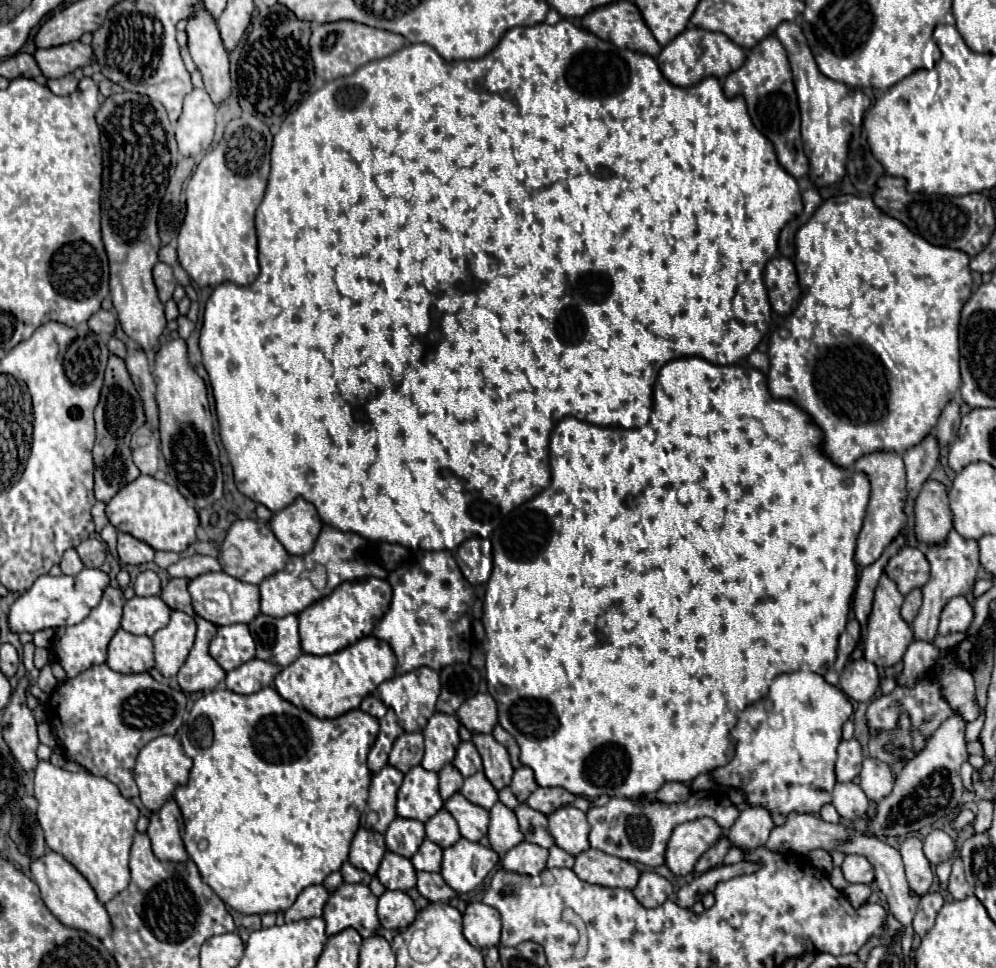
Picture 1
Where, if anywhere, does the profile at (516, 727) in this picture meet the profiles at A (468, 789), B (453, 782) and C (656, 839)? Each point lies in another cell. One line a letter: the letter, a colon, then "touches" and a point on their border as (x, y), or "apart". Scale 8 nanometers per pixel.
A: apart
B: apart
C: touches (621, 796)

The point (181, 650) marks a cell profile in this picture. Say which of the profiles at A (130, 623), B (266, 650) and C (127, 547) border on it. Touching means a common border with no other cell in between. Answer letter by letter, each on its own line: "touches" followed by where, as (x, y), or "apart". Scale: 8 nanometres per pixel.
A: touches (165, 624)
B: apart
C: apart

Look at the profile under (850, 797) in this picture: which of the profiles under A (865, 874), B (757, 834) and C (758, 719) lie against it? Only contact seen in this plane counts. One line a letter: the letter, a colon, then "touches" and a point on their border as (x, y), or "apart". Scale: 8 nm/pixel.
A: apart
B: apart
C: touches (832, 792)

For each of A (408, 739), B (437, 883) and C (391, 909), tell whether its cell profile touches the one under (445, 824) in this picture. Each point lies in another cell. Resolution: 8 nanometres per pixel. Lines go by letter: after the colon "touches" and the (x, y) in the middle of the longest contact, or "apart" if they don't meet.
A: apart
B: apart
C: apart

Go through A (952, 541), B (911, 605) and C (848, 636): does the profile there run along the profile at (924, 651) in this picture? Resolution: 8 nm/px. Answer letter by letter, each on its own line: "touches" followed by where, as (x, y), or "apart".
A: touches (924, 639)
B: apart
C: apart

